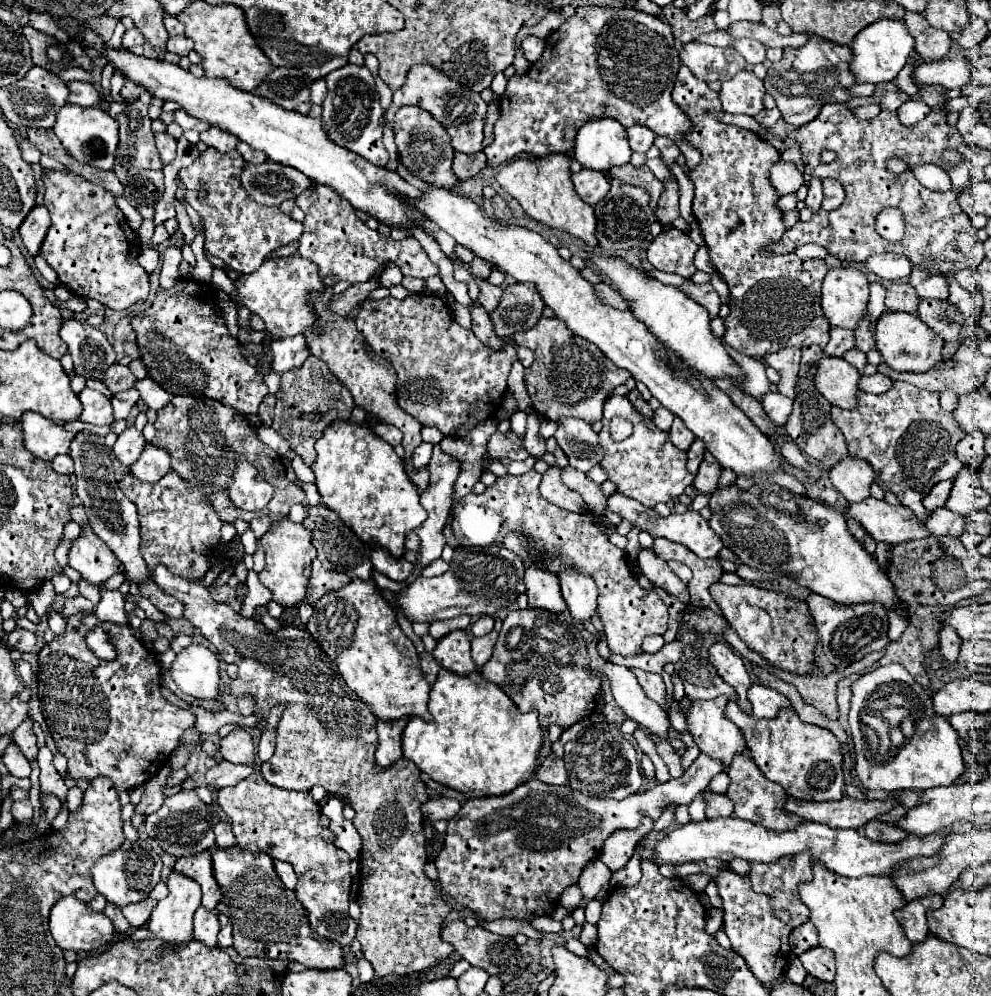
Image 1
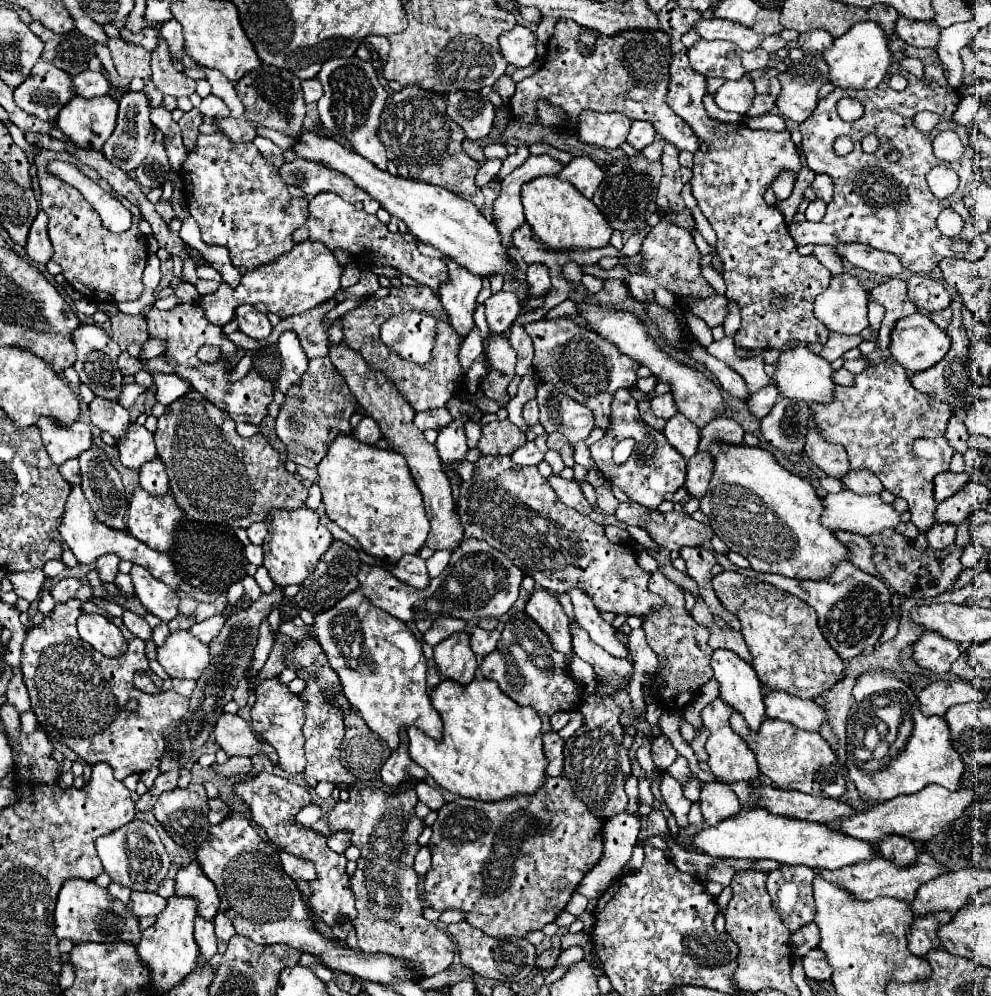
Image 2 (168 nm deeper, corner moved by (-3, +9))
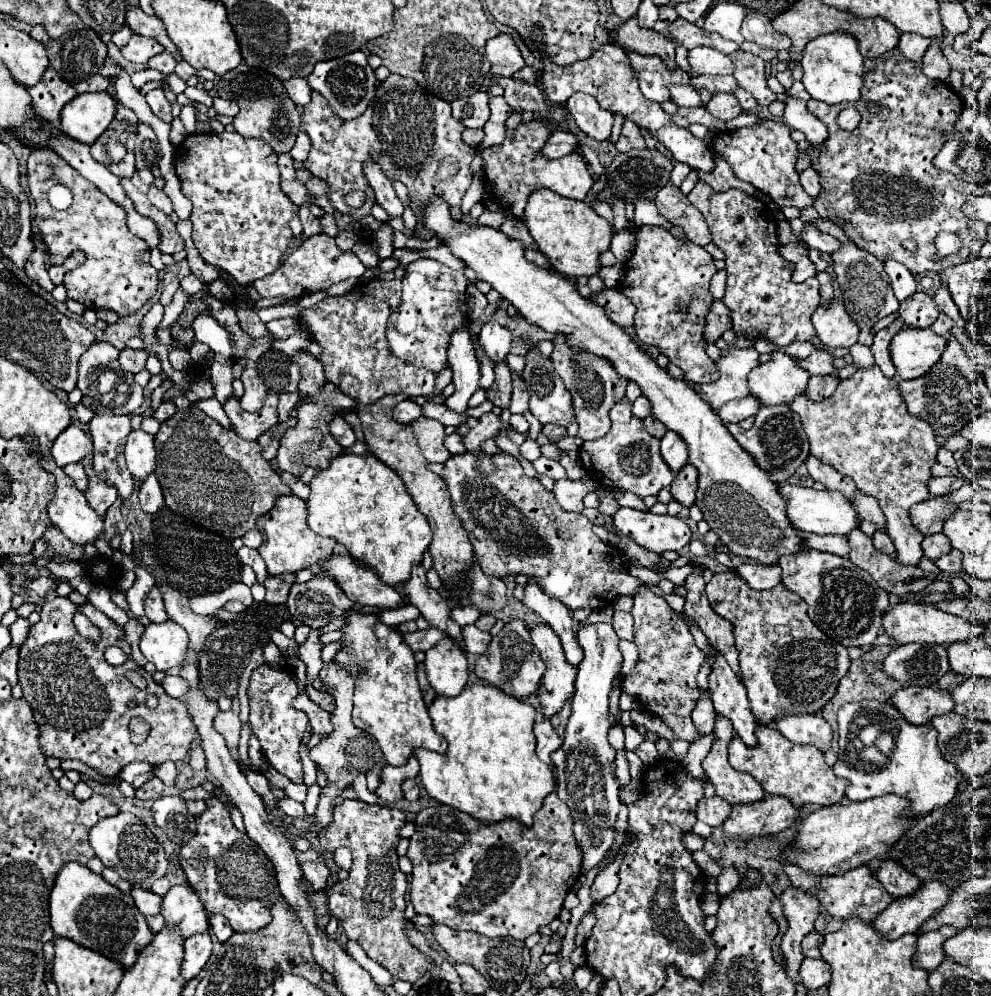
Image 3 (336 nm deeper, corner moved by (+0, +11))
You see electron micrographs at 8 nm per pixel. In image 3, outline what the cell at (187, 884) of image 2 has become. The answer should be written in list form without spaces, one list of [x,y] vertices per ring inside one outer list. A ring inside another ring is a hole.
[[[190,883],[174,885],[164,895],[162,915],[168,925],[180,927],[182,937],[190,937],[208,929],[208,911]]]

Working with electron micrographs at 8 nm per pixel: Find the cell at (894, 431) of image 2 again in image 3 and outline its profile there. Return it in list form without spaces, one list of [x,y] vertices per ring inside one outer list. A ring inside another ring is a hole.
[[[874,365],[858,369],[850,379],[842,379],[834,395],[822,401],[812,401],[808,395],[802,395],[790,403],[790,409],[794,409],[802,417],[802,427],[810,439],[810,453],[832,465],[838,473],[852,477],[862,493],[868,493],[880,501],[880,507],[886,515],[886,531],[896,545],[898,561],[902,561],[904,565],[918,565],[922,557],[920,543],[924,535],[914,527],[910,519],[910,507],[930,499],[926,485],[932,477],[930,469],[936,463],[938,443],[934,427],[922,417],[914,417],[908,413],[898,383],[900,383],[898,377],[890,379],[882,375],[882,371]]]

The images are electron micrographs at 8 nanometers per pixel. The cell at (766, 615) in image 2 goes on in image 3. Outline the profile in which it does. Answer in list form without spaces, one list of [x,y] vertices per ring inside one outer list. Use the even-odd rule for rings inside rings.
[[[734,571],[714,573],[714,577],[706,583],[706,595],[712,609],[728,619],[734,625],[736,649],[740,653],[740,675],[748,689],[748,699],[752,705],[754,717],[768,725],[780,713],[816,713],[820,711],[836,693],[840,679],[848,673],[850,657],[846,647],[830,641],[808,617],[808,605],[796,593],[788,591],[786,585],[778,583],[772,589],[754,591],[746,583],[742,583],[740,575]]]

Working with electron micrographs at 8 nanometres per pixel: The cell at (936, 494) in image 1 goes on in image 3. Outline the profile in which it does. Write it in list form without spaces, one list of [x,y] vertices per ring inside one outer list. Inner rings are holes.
[[[932,477],[930,483],[928,483],[928,491],[932,497],[940,497],[940,495],[948,495],[956,489],[960,489],[964,485],[964,479],[962,477]]]

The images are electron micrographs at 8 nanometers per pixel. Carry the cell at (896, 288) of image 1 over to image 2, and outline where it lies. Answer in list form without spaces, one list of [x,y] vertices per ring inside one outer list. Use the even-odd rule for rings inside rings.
[[[889,279],[873,289],[873,299],[885,307],[885,317],[879,329],[877,349],[883,353],[891,343],[891,331],[895,323],[907,315],[917,313],[917,307],[907,297],[907,283],[901,279]]]

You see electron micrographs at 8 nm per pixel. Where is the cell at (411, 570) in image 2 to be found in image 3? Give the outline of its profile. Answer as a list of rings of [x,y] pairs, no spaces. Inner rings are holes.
[[[414,563],[410,579],[402,583],[402,591],[406,593],[410,603],[418,607],[418,611],[422,613],[422,617],[430,625],[446,631],[446,635],[450,635],[458,643],[462,643],[462,637],[460,637],[462,629],[450,619],[450,605],[448,605],[448,601],[442,599],[440,593],[428,585],[426,571],[424,571],[422,563]]]

